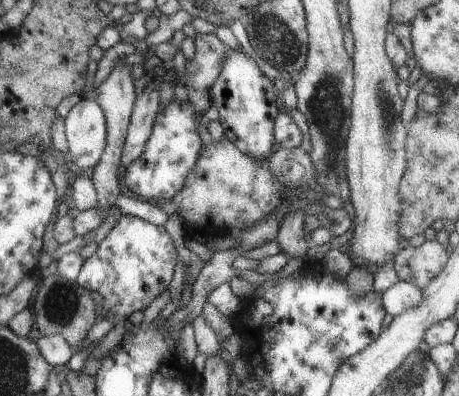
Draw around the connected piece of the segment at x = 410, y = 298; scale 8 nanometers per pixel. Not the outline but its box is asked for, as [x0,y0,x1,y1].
[381,280,422,318]

